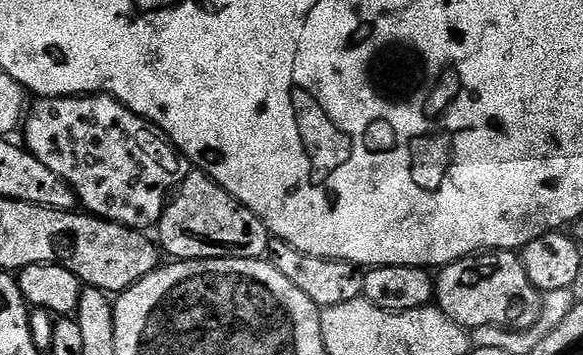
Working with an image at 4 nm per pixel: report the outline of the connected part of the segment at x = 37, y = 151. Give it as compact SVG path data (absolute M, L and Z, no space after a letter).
M103 93L64 95L61 99L37 98L22 124L23 135L23 146L31 155L38 157L50 173L58 173L58 177L62 177L87 214L107 219L109 223L121 223L124 227L155 228L164 215L170 192L186 174L182 156L171 139L167 139L149 119L135 115L129 107Z

